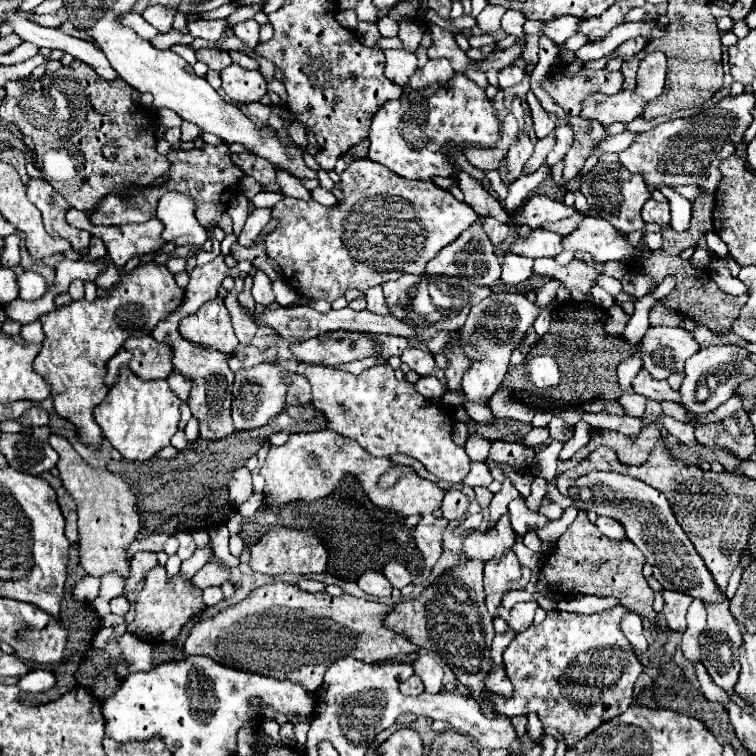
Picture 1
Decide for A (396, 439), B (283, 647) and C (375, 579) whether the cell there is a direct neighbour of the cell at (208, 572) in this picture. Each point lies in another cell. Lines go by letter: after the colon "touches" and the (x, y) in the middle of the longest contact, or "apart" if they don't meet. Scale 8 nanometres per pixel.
A: apart
B: apart
C: apart

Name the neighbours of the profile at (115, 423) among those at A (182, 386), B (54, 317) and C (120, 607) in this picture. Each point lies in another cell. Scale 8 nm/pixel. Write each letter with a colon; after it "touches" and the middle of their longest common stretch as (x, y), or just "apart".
A: touches (173, 390)
B: touches (93, 414)
C: apart

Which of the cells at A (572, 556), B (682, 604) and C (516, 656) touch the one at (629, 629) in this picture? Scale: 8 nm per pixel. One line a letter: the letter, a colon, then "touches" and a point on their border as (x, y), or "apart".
A: touches (635, 613)
B: apart
C: touches (627, 637)

